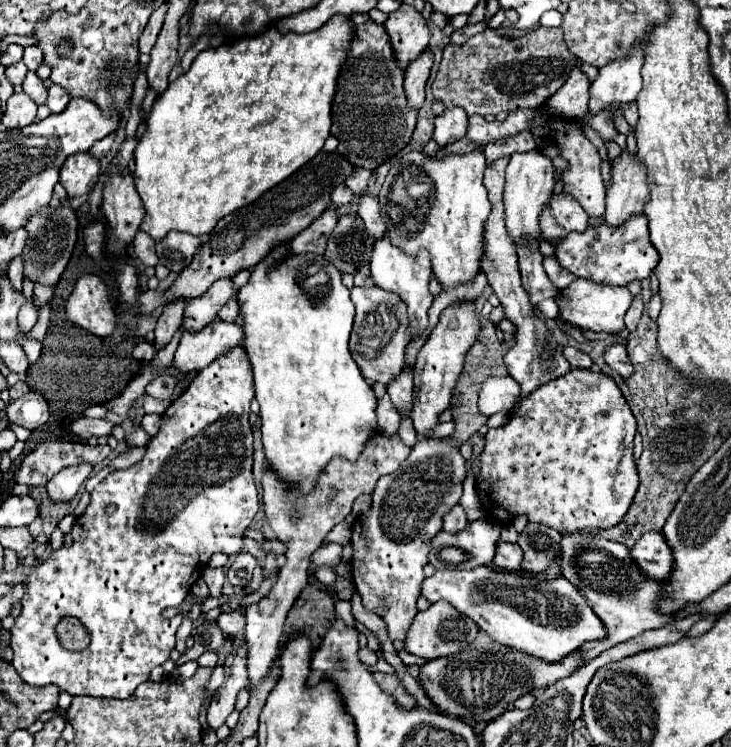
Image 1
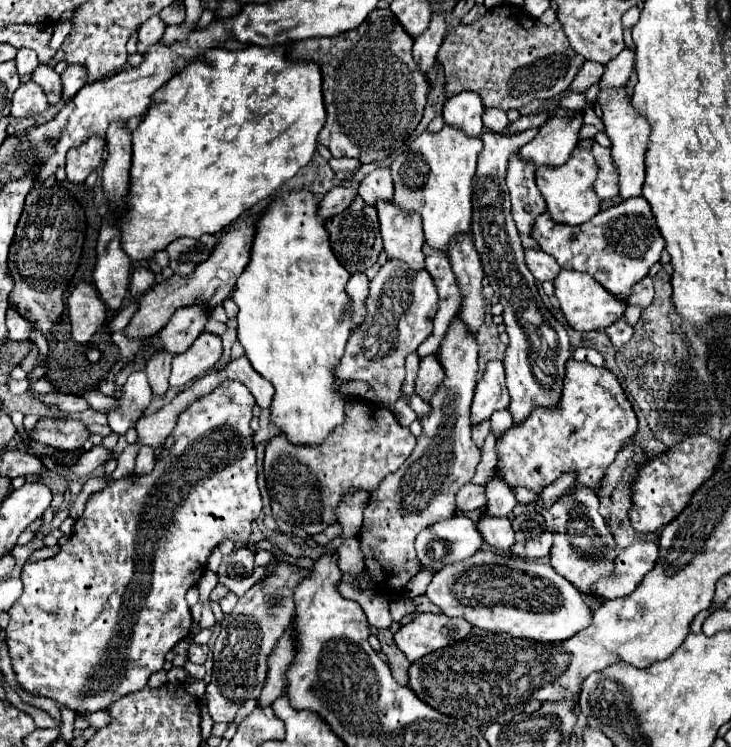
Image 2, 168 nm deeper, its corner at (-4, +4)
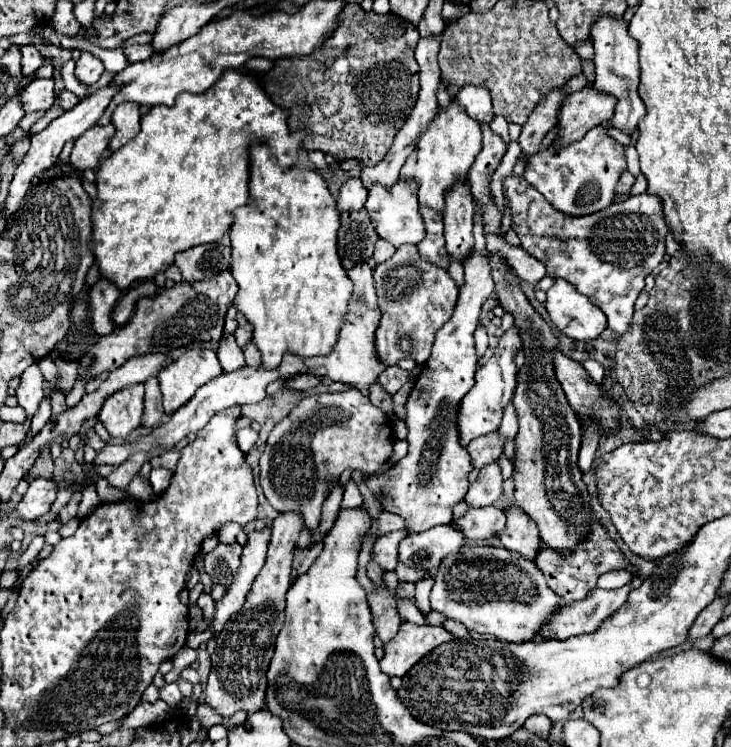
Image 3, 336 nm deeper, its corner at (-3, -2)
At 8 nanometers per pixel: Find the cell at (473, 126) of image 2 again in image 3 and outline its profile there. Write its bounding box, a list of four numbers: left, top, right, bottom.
[455,87,493,123]

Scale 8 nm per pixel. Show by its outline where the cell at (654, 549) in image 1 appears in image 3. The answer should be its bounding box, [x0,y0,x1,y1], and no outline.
[553,583,631,639]

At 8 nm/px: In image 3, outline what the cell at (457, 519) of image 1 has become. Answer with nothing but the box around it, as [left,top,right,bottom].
[465,461,503,507]

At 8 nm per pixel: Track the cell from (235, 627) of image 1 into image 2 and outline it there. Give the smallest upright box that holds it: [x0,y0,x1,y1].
[206,583,294,723]

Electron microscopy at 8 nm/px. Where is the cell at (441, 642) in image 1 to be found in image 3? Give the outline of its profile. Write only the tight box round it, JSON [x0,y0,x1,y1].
[381,623,455,677]

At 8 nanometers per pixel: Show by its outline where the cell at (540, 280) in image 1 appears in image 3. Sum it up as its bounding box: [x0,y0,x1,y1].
[517,89,563,163]

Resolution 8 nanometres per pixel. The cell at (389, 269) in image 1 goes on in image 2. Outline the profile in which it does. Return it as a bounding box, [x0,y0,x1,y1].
[376,201,424,269]

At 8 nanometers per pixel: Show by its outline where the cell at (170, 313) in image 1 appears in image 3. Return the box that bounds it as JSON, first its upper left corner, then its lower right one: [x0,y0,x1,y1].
[143,377,163,427]

